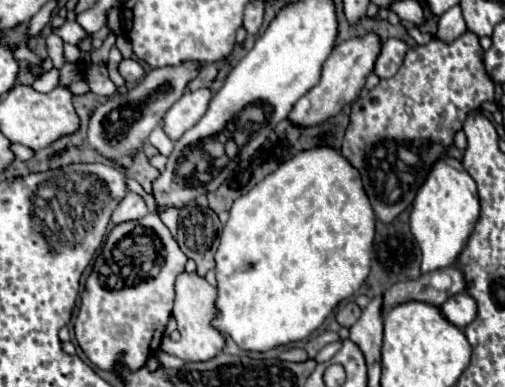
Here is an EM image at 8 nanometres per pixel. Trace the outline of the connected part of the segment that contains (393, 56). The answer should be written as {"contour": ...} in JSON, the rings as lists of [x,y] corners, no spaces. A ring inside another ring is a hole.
{"contour":[[[390,38],[382,44],[380,54],[376,58],[376,66],[374,66],[374,74],[378,78],[390,78],[396,74],[396,70],[402,66],[404,54],[406,54],[408,46],[402,40]]]}

